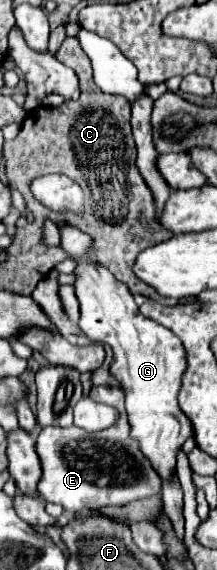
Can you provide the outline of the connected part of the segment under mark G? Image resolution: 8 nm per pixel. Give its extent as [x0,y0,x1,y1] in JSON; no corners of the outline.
[58,225,194,479]

